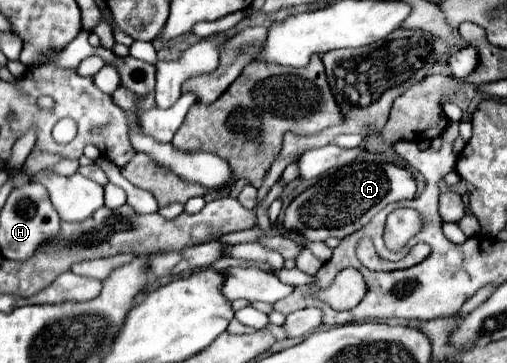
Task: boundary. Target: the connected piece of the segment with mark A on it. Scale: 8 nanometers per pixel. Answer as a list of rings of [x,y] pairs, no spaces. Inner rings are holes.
[[[357,161],[335,171],[333,175],[319,179],[315,185],[299,193],[285,209],[283,227],[303,235],[309,241],[325,241],[327,237],[343,239],[343,235],[349,235],[351,231],[357,231],[367,221],[371,221],[371,217],[387,203],[413,199],[415,193],[417,183],[409,169],[393,163],[377,165]]]

